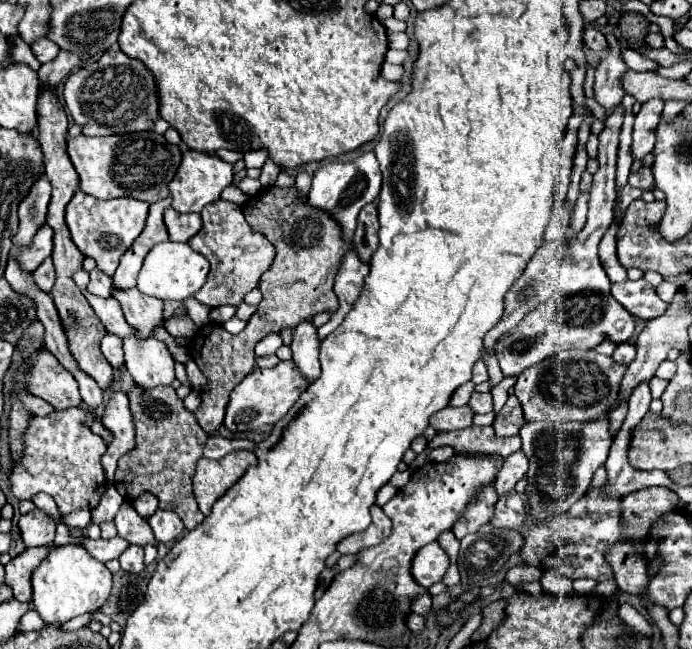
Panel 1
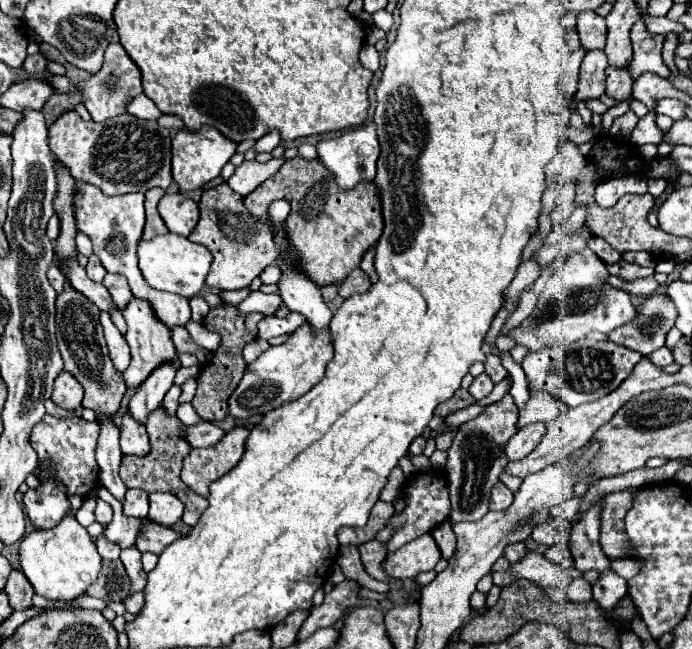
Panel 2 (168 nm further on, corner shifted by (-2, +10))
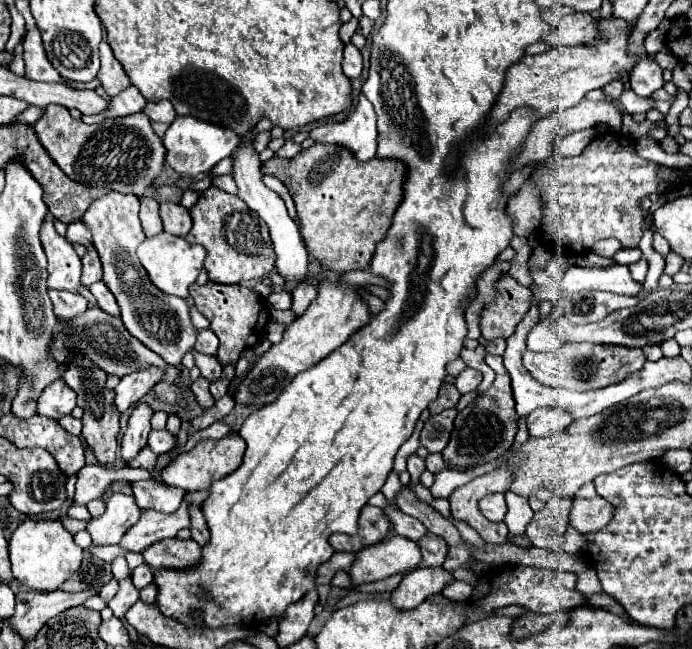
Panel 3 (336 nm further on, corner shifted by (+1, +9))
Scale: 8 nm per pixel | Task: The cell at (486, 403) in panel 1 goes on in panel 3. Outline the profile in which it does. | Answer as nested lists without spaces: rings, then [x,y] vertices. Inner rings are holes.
[[[463,369],[457,377],[455,377],[455,387],[459,389],[459,393],[469,393],[469,391],[475,391],[477,385],[481,383],[481,373],[477,369]]]

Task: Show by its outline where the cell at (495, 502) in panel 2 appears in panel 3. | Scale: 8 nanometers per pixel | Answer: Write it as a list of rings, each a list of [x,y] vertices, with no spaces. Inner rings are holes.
[[[491,493],[485,495],[479,503],[481,513],[489,519],[489,521],[503,521],[505,513],[507,513],[507,505],[505,505],[505,495],[503,493]]]

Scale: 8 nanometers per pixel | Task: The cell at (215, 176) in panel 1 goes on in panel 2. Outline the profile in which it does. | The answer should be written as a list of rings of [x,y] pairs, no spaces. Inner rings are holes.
[[[204,126],[204,130],[198,130],[196,134],[192,134],[188,130],[180,130],[172,138],[172,176],[174,176],[174,182],[178,184],[178,188],[182,192],[202,190],[210,180],[220,176],[220,170],[232,158],[234,152],[236,152],[236,144],[228,142],[228,138],[224,138],[218,130],[212,130],[210,126],[208,128]]]

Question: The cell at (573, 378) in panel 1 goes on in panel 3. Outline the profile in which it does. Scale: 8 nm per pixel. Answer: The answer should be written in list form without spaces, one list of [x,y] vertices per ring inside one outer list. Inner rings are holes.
[[[567,343],[559,351],[551,353],[531,353],[525,351],[523,365],[525,369],[543,385],[561,387],[571,391],[589,391],[615,385],[623,381],[629,373],[641,369],[645,363],[643,351],[637,347],[619,347],[619,345],[593,345],[593,343]]]

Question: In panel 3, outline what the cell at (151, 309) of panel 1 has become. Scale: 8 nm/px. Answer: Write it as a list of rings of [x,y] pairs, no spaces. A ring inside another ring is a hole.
[[[149,367],[145,371],[133,373],[133,375],[125,375],[125,379],[121,379],[119,385],[115,387],[117,411],[125,413],[133,405],[137,405],[141,401],[141,397],[145,397],[151,391],[151,387],[157,383],[157,379],[161,379],[161,371],[157,371],[155,367]]]

